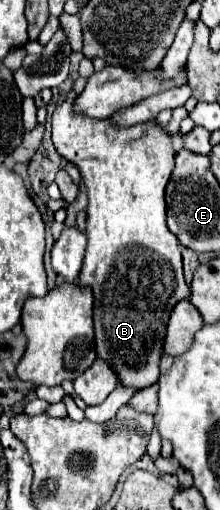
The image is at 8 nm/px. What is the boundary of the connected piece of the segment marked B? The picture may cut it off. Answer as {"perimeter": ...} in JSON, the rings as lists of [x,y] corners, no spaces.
{"perimeter":[[[68,92],[68,98],[58,104],[52,116],[52,142],[58,154],[80,170],[90,200],[86,208],[88,248],[78,286],[88,286],[94,292],[94,334],[98,358],[112,366],[120,386],[140,390],[158,382],[168,318],[174,306],[190,296],[190,288],[182,274],[182,256],[178,250],[180,244],[166,224],[164,188],[174,170],[176,152],[170,136],[158,124],[146,122],[132,128],[116,128],[108,120],[94,120],[74,114],[74,98],[76,94]]]}

